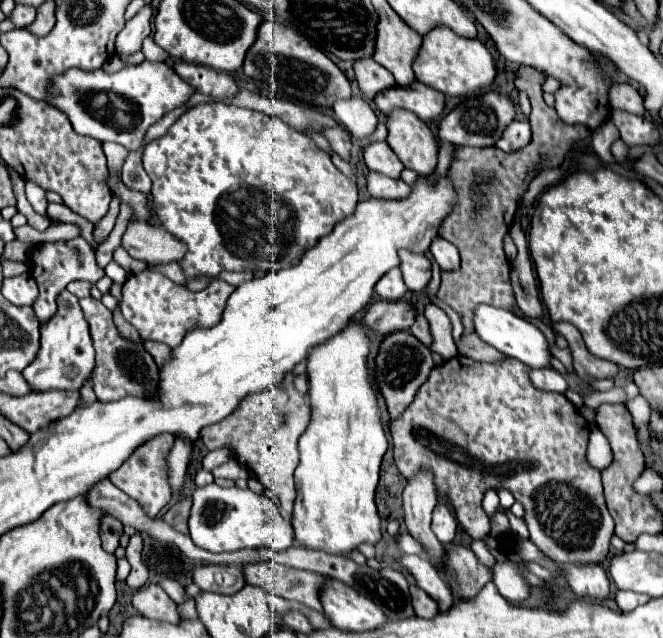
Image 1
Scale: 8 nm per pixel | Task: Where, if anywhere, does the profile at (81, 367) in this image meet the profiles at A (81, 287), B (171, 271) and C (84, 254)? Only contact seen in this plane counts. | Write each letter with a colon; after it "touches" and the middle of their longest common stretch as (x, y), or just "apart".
A: touches (72, 293)
B: apart
C: touches (56, 307)

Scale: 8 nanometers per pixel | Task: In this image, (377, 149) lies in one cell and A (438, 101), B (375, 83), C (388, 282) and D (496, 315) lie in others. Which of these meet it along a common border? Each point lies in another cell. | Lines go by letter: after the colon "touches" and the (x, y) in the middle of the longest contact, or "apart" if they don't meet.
A: apart
B: apart
C: apart
D: apart

